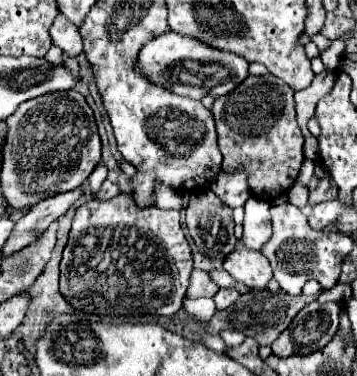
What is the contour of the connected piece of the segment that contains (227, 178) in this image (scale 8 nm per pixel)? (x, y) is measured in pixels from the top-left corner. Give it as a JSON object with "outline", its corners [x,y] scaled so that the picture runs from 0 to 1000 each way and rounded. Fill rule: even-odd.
{"outline":[[[616,457],[605,468],[605,479],[594,479],[588,500],[644,553],[683,548],[683,537],[706,521],[706,511],[695,511],[695,489],[683,479],[683,457],[655,457],[655,463]]]}

